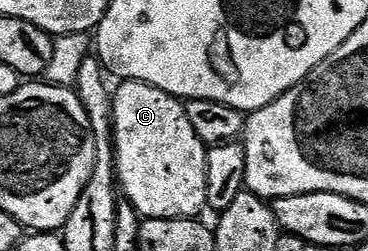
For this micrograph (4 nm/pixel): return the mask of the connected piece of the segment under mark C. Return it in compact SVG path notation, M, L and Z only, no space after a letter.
M141 81L119 82L112 94L112 132L114 134L114 148L116 151L116 175L119 188L123 196L135 207L144 219L196 219L201 216L200 212L208 209L206 199L206 159L208 158L209 146L202 139L198 139L198 131L194 131L190 119L186 119L184 110L185 102L179 97L171 97L166 91L156 89L153 85L147 85Z

